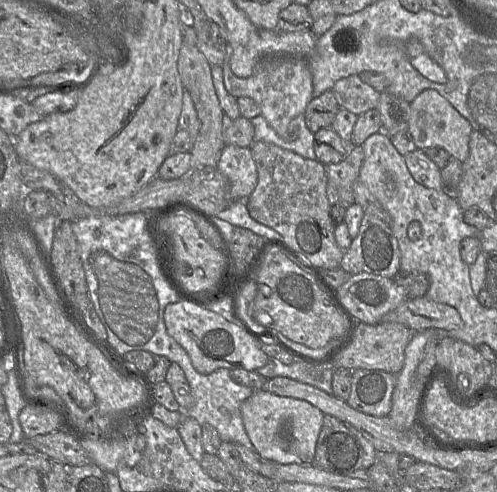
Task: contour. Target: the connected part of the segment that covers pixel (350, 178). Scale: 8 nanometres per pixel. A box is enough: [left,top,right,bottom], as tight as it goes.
[325,146,363,205]

